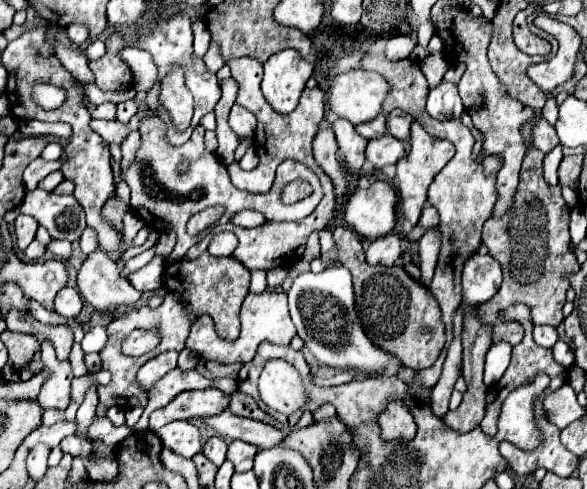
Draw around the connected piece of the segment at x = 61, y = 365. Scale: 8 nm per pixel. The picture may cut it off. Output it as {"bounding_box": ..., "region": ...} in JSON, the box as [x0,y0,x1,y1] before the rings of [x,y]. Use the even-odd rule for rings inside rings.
{"bounding_box":[37,341,74,409],"region":[[[49,341],[43,343],[41,361],[41,373],[47,373],[47,377],[37,401],[41,401],[45,409],[66,409],[71,401],[71,382],[74,377],[69,361],[57,361],[55,349]]]}

